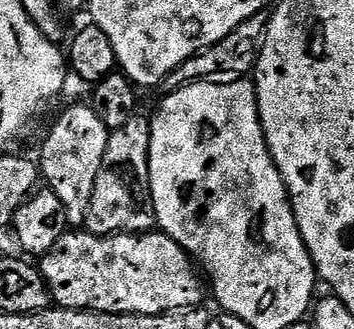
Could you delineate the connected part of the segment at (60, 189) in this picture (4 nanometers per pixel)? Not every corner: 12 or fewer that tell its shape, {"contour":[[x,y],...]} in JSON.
{"contour":[[73,104],[41,144],[39,172],[84,225],[110,128]]}

